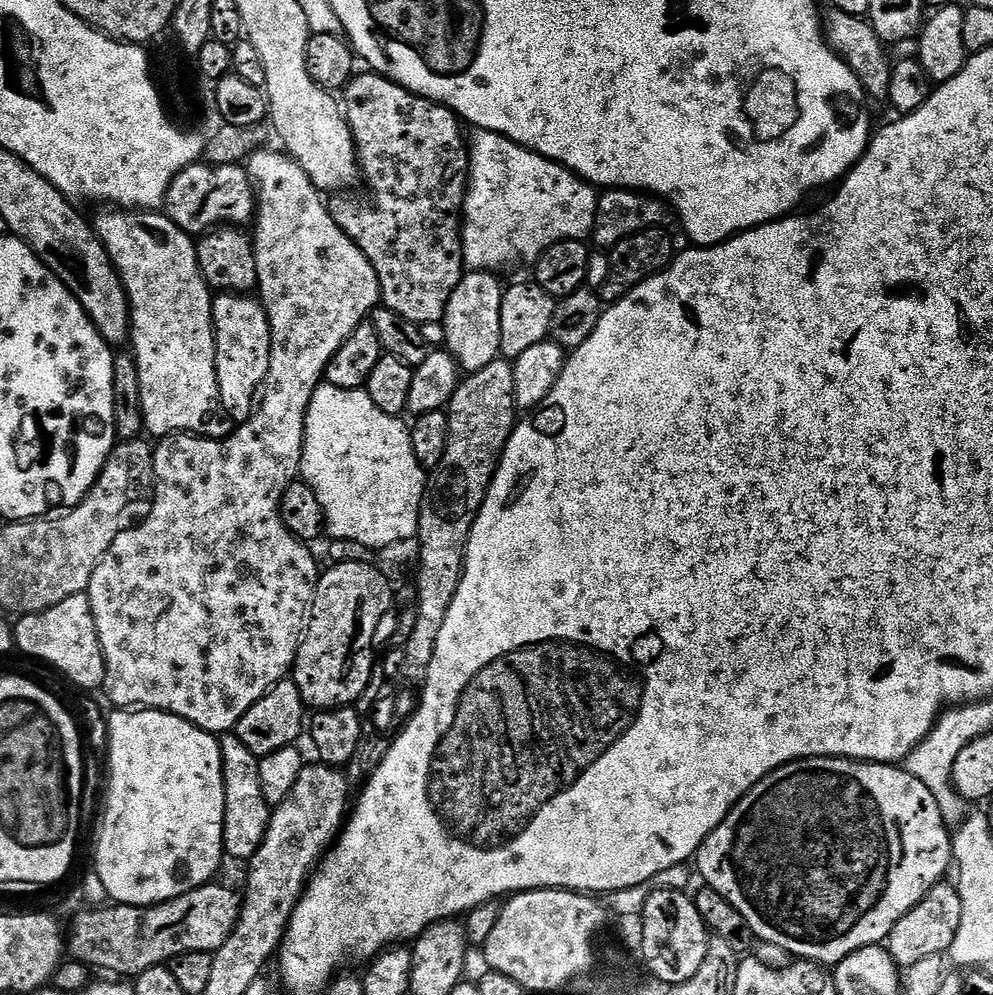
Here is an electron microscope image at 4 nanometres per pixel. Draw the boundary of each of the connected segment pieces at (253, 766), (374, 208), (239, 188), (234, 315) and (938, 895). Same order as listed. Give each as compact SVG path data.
M235 734L219 737L222 754L222 774L224 775L224 851L241 862L251 860L266 838L272 808L262 798L262 781L258 779L260 757L252 753Z
M371 70L365 71L365 76L360 76L361 74L353 75L352 79L349 80L347 88L343 89L342 92L342 107L348 118L348 125L352 131L352 137L356 143L356 158L360 161L360 171L362 173L363 179L366 181L368 179L368 188L372 191L372 204L364 204L360 209L357 210L356 216L360 219L360 224L348 224L348 212L344 208L331 209L331 214L338 222L338 226L344 229L345 234L354 241L355 244L359 246L362 250L362 254L366 254L366 258L370 262L370 266L374 266L374 274L378 274L378 282L380 283L380 299L382 301L383 307L391 310L393 316L401 316L406 318L410 322L421 326L429 326L428 324L439 325L443 321L444 315L447 310L447 303L450 302L450 296L454 293L454 290L458 289L458 284L461 279L463 279L466 269L464 267L464 233L462 231L462 213L464 210L464 197L468 195L468 136L466 135L465 125L462 123L459 116L455 112L451 112L446 106L441 104L436 104L432 100L428 100L425 96L415 96L410 90L406 90L401 84L394 83L393 80L387 80L384 76L381 76Z
M197 162L182 169L170 182L170 190L164 199L163 211L183 232L187 232L193 238L199 238L223 224L251 225L256 215L257 203L255 187L243 163Z
M226 292L212 301L212 329L216 331L216 381L220 406L233 421L243 422L256 407L256 397L270 370L272 327L268 311L255 295Z
M941 882L928 891L926 898L914 906L890 930L886 941L886 949L890 958L900 970L914 966L914 962L922 962L922 958L943 957L954 942L954 934L958 934L958 926L962 922L962 898L955 883Z

